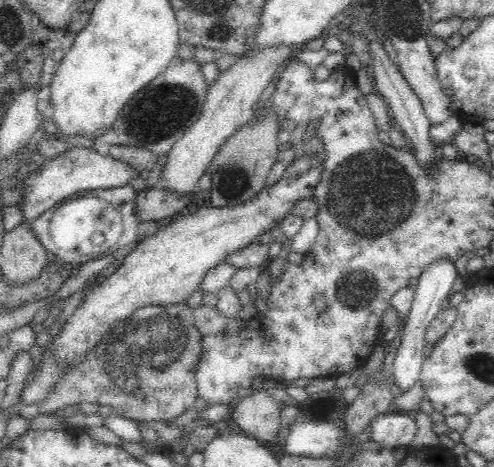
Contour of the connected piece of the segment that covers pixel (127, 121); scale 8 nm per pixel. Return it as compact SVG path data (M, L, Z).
M176 56L163 74L141 88L124 105L115 123L96 137L112 145L143 146L156 155L168 154L174 143L191 126L191 122L200 116L207 99L208 87L201 65L196 60Z

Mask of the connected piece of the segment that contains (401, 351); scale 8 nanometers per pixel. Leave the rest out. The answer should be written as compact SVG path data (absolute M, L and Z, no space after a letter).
M436 260L434 264L430 264L426 268L426 272L419 279L418 286L414 288L414 303L407 317L407 324L402 340L400 340L400 347L396 351L394 362L392 362L390 368L390 376L392 376L394 384L397 386L399 394L408 391L419 380L421 366L425 359L423 351L425 335L432 319L444 308L442 301L452 294L453 283L457 279L455 261Z

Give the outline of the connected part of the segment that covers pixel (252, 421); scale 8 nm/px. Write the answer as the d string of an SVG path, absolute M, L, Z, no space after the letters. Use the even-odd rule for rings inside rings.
M266 389L250 390L246 395L234 406L231 424L240 427L240 431L246 435L275 446L281 423L279 404Z

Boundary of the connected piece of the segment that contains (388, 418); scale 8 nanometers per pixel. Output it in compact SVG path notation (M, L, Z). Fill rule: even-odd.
M389 412L368 424L368 440L387 449L408 446L416 434L416 418L412 413Z

